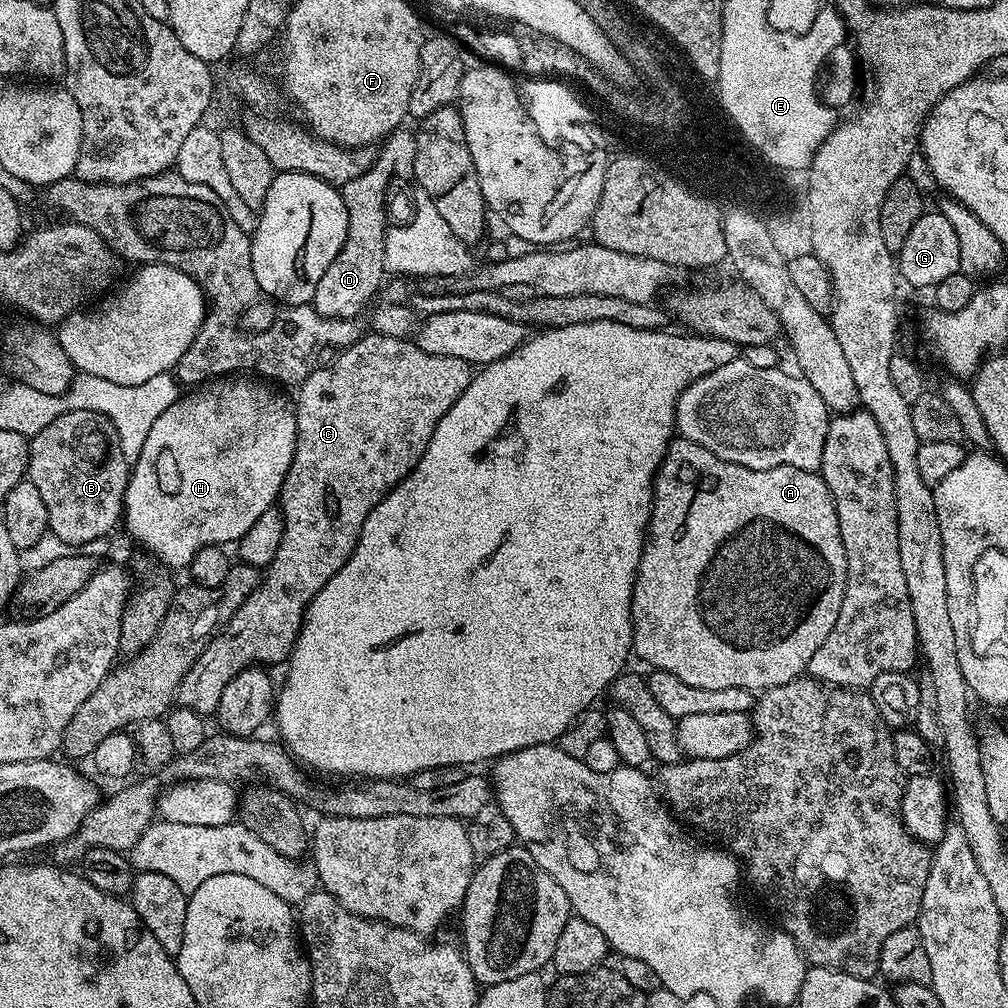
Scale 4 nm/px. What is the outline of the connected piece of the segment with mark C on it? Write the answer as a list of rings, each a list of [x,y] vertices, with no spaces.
[[[361,335],[360,339],[355,340],[349,348],[337,351],[333,355],[336,357],[329,364],[324,364],[321,368],[313,367],[307,378],[298,385],[300,397],[295,397],[294,400],[296,409],[296,449],[294,450],[294,458],[290,462],[290,470],[282,482],[278,497],[278,507],[280,513],[284,516],[282,546],[278,546],[278,554],[274,554],[274,562],[268,564],[260,585],[242,602],[242,606],[238,606],[236,613],[226,621],[222,630],[213,636],[212,641],[206,646],[206,650],[202,650],[202,654],[194,662],[194,666],[190,666],[190,670],[186,670],[186,678],[182,678],[182,682],[176,691],[175,703],[179,707],[189,708],[205,718],[211,717],[222,698],[222,690],[226,690],[230,678],[242,674],[242,670],[251,668],[253,665],[283,665],[287,661],[292,654],[292,647],[296,644],[300,627],[304,621],[304,614],[308,611],[310,602],[318,594],[318,590],[322,590],[322,586],[326,586],[326,582],[330,578],[334,578],[334,574],[338,574],[338,570],[342,570],[344,563],[351,558],[352,551],[356,549],[360,531],[370,514],[370,510],[374,510],[374,506],[378,506],[378,502],[382,498],[386,498],[396,485],[401,484],[416,469],[416,463],[426,454],[426,446],[430,446],[430,438],[434,438],[434,430],[438,426],[438,422],[442,422],[446,410],[450,410],[450,406],[454,406],[454,402],[458,402],[458,398],[462,398],[466,386],[470,386],[474,368],[473,365],[466,363],[462,358],[450,358],[446,354],[426,354],[426,350],[422,350],[408,338],[369,335]]]

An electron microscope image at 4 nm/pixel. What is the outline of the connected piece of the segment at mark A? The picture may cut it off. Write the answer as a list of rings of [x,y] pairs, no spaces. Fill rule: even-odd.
[[[673,439],[652,485],[652,513],[632,591],[632,652],[640,655],[649,664],[649,669],[674,674],[674,678],[686,682],[686,686],[698,686],[702,690],[745,688],[753,694],[799,680],[807,673],[810,658],[814,658],[818,646],[830,638],[830,630],[834,630],[834,622],[838,622],[838,610],[842,610],[845,590],[846,550],[842,546],[838,510],[820,472],[798,470],[798,466],[750,470],[746,466],[726,462],[718,458],[718,454],[710,454],[710,450],[694,442]]]

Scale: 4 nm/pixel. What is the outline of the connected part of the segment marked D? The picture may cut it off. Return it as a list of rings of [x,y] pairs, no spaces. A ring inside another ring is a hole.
[[[401,126],[396,131],[388,133],[382,144],[384,149],[375,153],[372,165],[362,174],[358,174],[358,178],[354,178],[342,186],[346,218],[348,219],[346,242],[338,254],[338,258],[334,258],[334,262],[330,262],[330,266],[326,266],[326,270],[322,274],[322,282],[318,282],[318,290],[314,290],[314,298],[311,305],[318,314],[330,316],[338,320],[351,320],[359,317],[358,314],[363,310],[364,303],[379,290],[380,283],[383,282],[384,276],[386,277],[384,243],[386,242],[390,221],[388,221],[388,212],[384,209],[384,199],[388,196],[388,183],[391,182],[392,175],[403,164],[404,167],[411,165],[416,153],[415,135],[411,131],[407,132],[406,129],[407,127]]]

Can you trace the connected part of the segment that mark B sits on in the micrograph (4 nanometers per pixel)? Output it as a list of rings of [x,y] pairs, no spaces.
[[[74,410],[54,418],[28,442],[26,479],[34,482],[46,505],[49,533],[73,546],[104,540],[116,524],[118,528],[124,515],[129,471],[114,426],[90,410]]]

